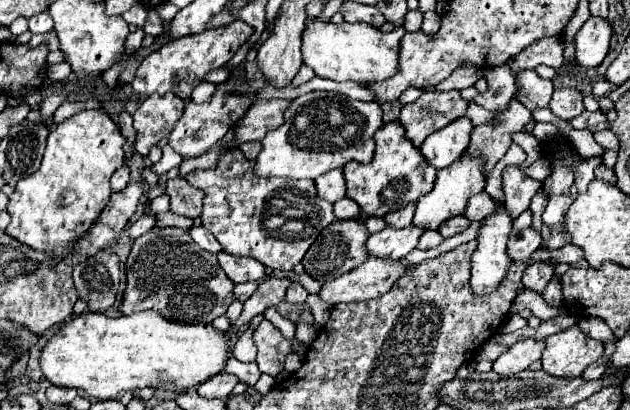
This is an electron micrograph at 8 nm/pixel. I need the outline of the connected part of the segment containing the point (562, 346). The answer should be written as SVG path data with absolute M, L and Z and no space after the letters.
M578 324L546 338L542 370L550 376L576 378L604 354L604 344L586 336Z

